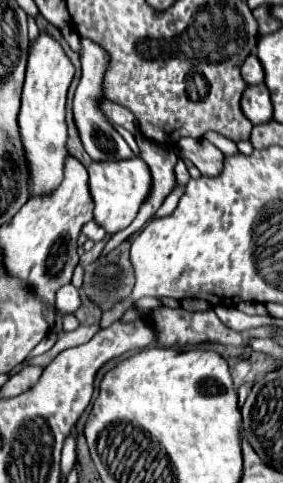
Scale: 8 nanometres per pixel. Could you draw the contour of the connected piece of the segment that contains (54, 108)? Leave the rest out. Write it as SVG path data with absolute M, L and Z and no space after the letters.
M41 33L29 51L25 85L19 109L19 135L25 147L25 159L29 165L31 197L51 195L63 181L63 165L67 159L67 125L65 125L65 97L73 79L73 65L61 45L51 35Z

